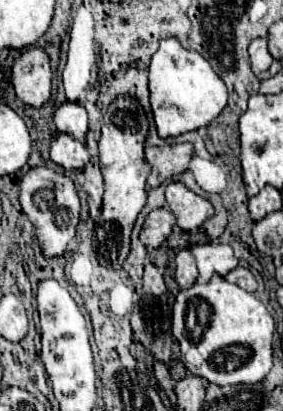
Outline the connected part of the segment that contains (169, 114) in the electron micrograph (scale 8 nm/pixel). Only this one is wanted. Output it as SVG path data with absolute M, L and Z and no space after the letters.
M174 37L160 39L160 47L150 61L150 103L160 137L176 137L206 127L226 107L226 99L224 81L198 51L184 49Z

